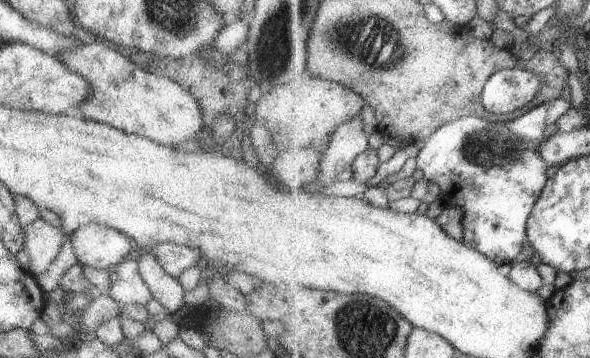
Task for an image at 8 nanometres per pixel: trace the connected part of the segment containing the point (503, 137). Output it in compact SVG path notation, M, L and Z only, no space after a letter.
M558 98L534 107L511 121L501 123L490 122L477 116L462 117L445 124L433 133L416 156L416 168L423 172L428 182L433 182L439 187L445 204L462 208L464 244L473 246L502 268L510 267L523 257L524 244L529 242L527 239L529 219L549 179L550 166L539 148L559 132L557 125L559 118L564 116L569 108L568 100Z

